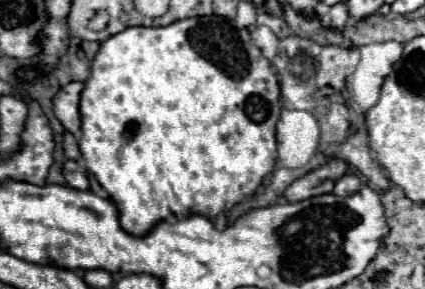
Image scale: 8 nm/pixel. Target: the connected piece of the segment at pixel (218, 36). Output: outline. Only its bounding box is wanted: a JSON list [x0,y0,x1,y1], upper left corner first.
[80,17,280,237]

